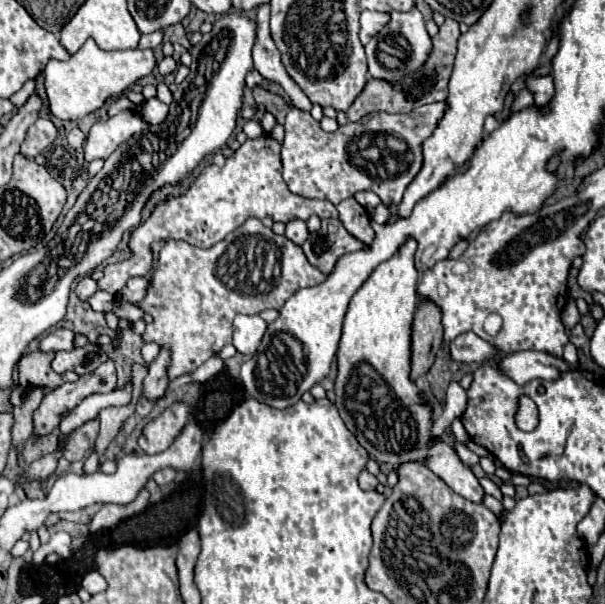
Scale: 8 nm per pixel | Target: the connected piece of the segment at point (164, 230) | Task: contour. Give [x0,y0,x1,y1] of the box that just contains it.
[97,134,337,294]

